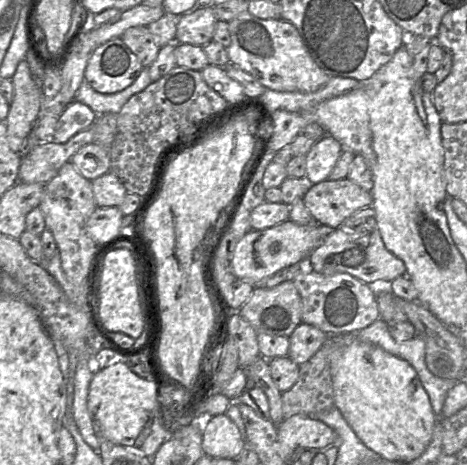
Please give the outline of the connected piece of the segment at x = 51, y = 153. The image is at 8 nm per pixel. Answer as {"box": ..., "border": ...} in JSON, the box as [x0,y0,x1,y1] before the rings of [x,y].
{"box":[18,125,93,184],"border":[[[90,125],[65,143],[48,142],[34,147],[27,154],[21,154],[18,180],[47,184],[81,147],[93,142],[93,126]]]}

